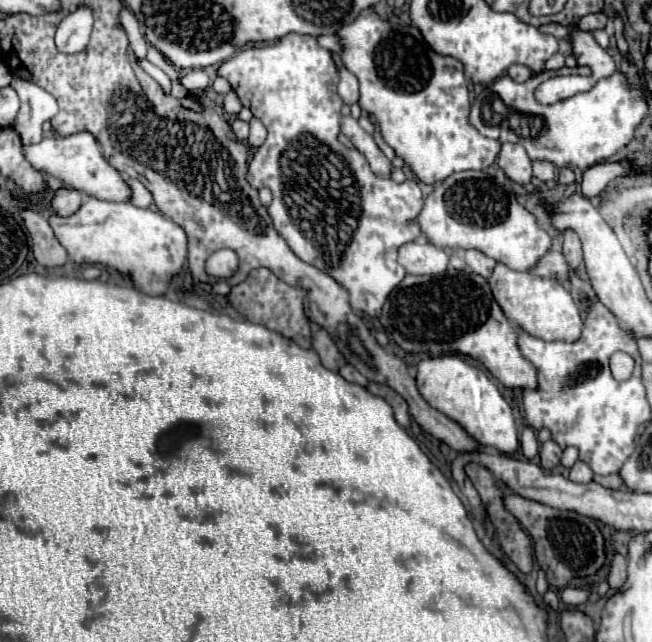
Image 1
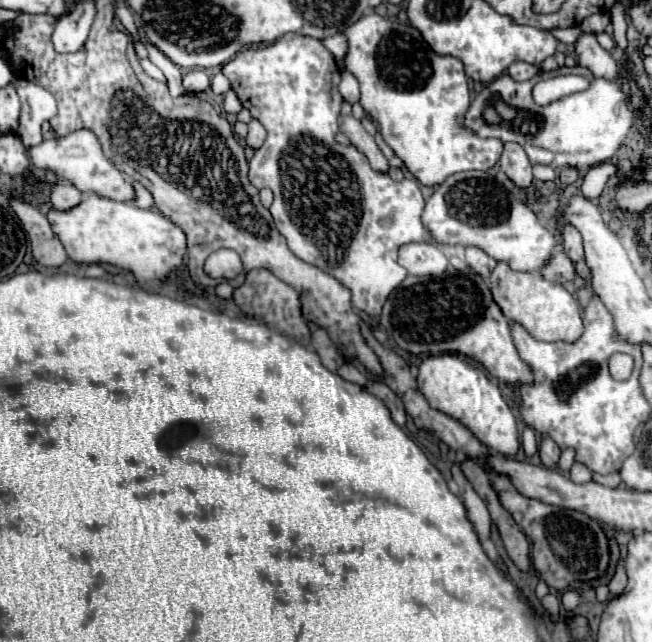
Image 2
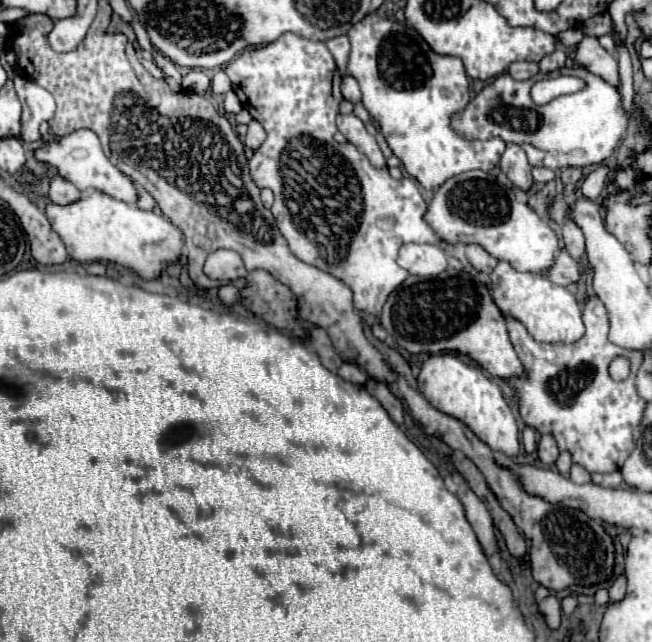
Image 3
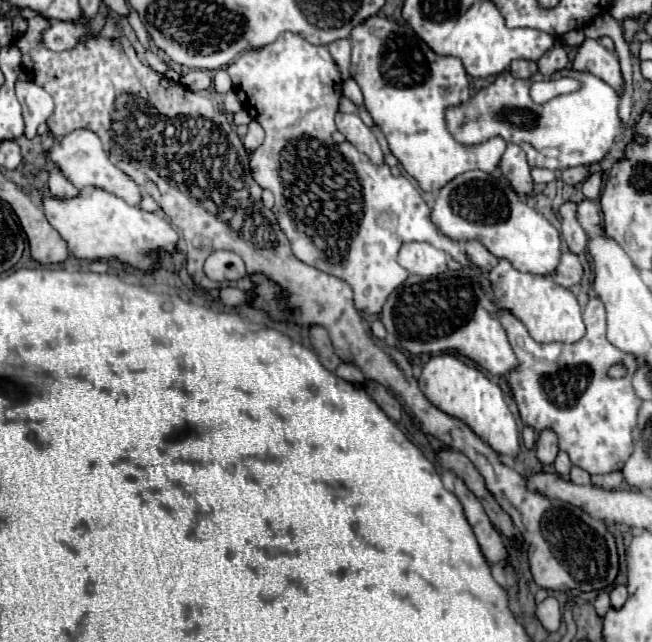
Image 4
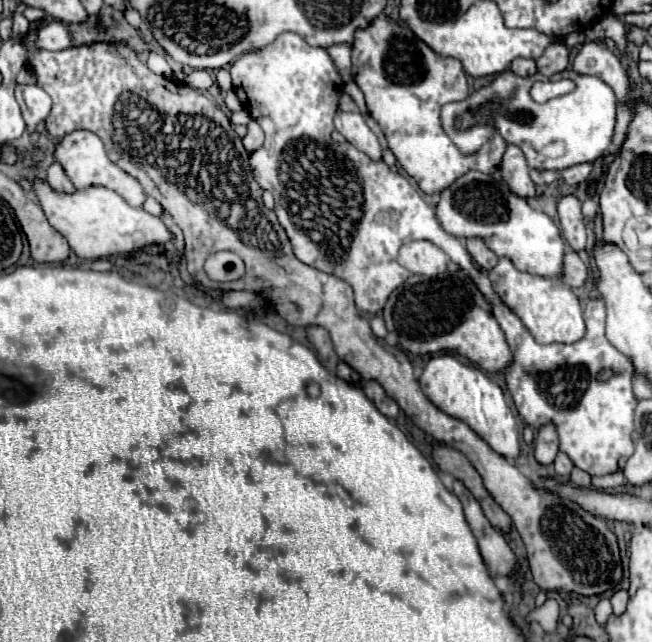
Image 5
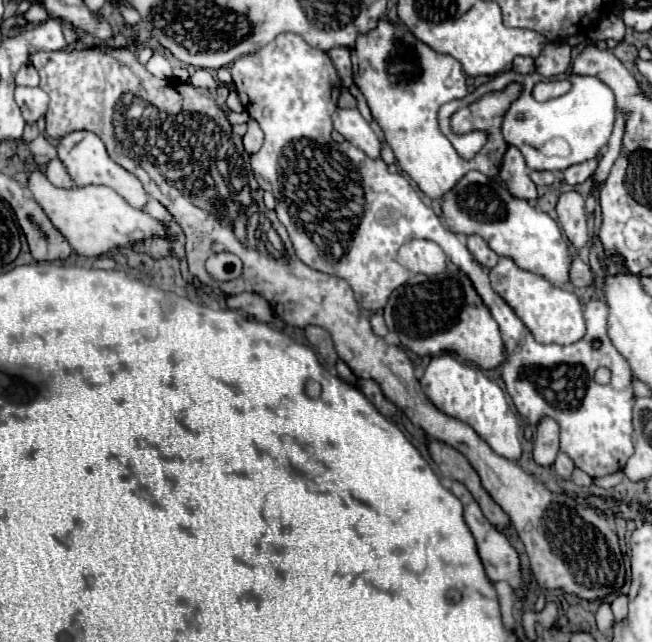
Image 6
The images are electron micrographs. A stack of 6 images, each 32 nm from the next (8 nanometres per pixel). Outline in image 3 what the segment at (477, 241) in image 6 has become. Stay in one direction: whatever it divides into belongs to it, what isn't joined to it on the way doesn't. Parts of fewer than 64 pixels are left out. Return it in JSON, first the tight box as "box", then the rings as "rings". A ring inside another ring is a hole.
{"box":[466,244,498,274],"rings":[[[466,244],[466,260],[482,274],[490,274],[492,268],[498,264],[498,260],[490,256],[480,244]]]}

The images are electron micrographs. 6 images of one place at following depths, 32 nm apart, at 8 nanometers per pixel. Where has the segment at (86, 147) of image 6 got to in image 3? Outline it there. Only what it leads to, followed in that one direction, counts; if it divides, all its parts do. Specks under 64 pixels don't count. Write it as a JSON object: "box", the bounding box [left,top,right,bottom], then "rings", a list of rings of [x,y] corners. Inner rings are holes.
{"box":[36,130,138,202],"rings":[[[76,130],[60,140],[54,140],[50,144],[42,146],[40,150],[36,150],[36,158],[40,162],[46,162],[52,168],[56,168],[60,172],[60,176],[64,176],[68,182],[72,182],[78,190],[96,188],[96,190],[108,192],[110,196],[116,196],[118,200],[138,202],[138,190],[136,190],[134,182],[106,158],[106,154],[102,152],[100,140],[92,130]]]}

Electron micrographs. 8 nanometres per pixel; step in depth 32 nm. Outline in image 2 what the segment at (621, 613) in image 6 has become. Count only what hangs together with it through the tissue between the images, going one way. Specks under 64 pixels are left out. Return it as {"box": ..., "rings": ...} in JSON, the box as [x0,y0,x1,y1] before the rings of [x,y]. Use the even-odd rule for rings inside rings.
{"box":[608,564,626,598],"rings":[[[624,564],[618,566],[618,570],[616,570],[614,578],[610,580],[608,588],[610,588],[610,596],[612,596],[612,598],[618,598],[618,596],[624,594],[624,588],[626,588],[626,572],[624,572]]]}

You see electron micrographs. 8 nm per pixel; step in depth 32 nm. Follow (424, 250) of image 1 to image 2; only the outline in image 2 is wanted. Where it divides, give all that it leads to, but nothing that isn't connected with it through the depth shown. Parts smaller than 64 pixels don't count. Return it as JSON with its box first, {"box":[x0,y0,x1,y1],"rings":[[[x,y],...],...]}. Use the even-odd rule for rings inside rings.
{"box":[398,242,448,276],"rings":[[[416,242],[416,244],[404,244],[400,248],[398,264],[408,270],[408,274],[414,276],[438,276],[446,270],[448,258],[444,252],[432,244],[432,242]]]}

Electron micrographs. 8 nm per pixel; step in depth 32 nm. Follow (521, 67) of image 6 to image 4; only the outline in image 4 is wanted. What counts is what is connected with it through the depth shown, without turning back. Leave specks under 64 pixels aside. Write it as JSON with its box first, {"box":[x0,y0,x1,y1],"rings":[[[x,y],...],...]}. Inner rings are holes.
{"box":[510,60,538,78],"rings":[[[514,60],[510,64],[510,72],[516,78],[528,78],[528,76],[534,76],[538,72],[538,66],[532,60]]]}

